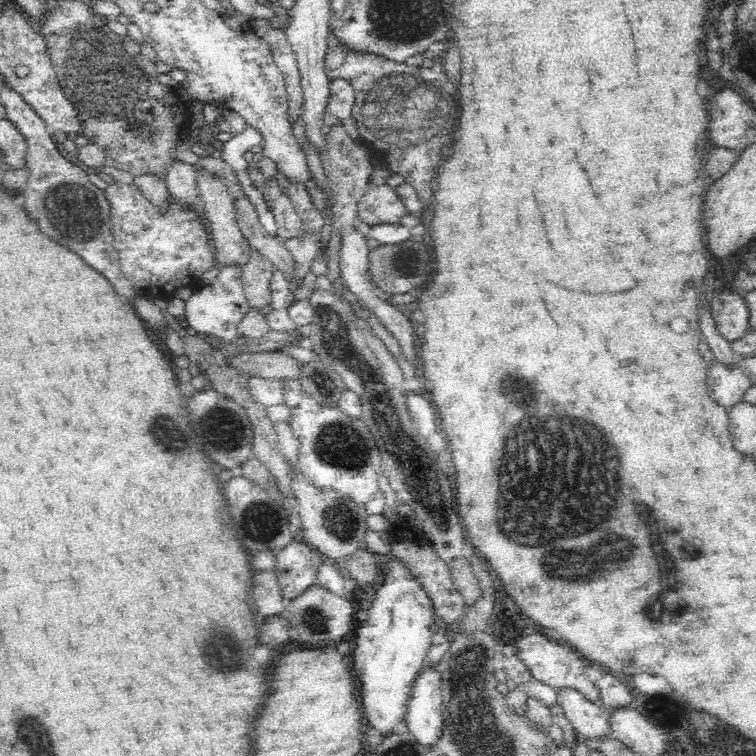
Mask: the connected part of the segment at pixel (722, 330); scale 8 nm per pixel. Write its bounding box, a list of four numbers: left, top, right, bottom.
[712,290,750,341]

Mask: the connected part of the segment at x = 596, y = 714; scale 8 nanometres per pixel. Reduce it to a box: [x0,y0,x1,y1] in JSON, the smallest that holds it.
[555,688,609,738]

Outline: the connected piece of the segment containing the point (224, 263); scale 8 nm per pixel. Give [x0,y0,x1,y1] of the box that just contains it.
[195,164,257,272]

